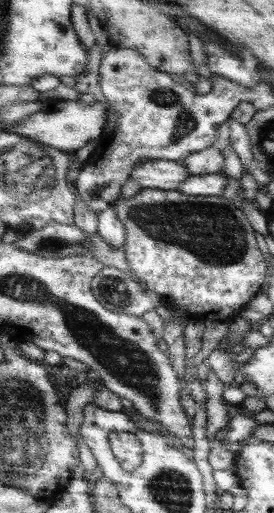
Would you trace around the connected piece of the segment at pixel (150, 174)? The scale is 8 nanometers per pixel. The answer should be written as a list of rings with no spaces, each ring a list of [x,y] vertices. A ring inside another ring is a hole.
[[[159,159],[140,161],[135,166],[131,180],[139,183],[141,188],[171,191],[181,187],[189,176],[184,165]]]

